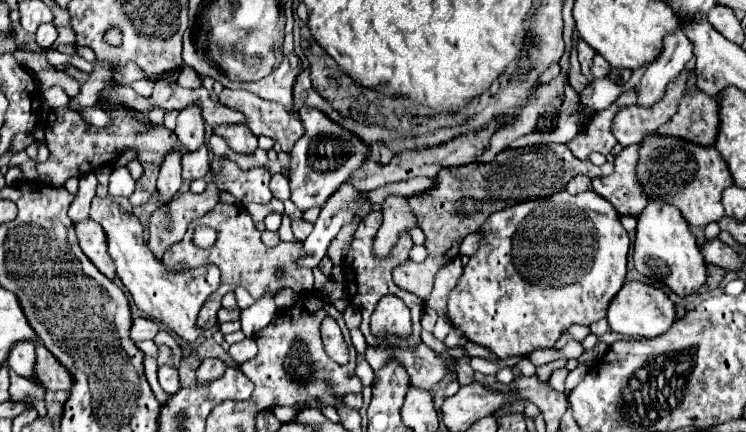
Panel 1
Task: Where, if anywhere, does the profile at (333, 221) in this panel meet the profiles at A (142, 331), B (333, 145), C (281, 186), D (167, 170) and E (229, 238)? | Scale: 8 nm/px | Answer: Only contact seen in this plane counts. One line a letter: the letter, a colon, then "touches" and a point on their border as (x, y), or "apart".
A: apart
B: touches (334, 190)
C: apart
D: apart
E: touches (301, 256)

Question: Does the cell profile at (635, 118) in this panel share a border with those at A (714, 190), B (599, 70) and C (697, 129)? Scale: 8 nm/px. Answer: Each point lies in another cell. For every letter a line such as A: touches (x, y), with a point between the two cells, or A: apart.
A: touches (646, 135)
B: apart
C: touches (678, 103)

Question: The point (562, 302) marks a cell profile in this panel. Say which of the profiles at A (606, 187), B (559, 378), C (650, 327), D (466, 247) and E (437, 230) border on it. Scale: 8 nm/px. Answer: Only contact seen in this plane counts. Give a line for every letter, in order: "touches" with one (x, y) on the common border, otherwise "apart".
A: touches (607, 200)
B: apart
C: touches (612, 299)
D: touches (479, 244)
E: touches (519, 203)

